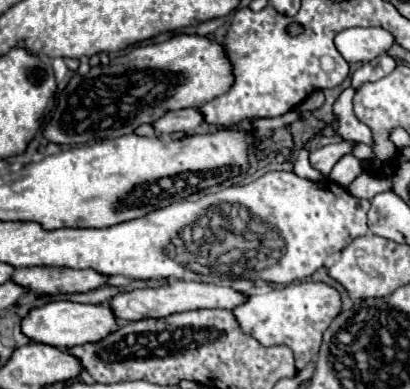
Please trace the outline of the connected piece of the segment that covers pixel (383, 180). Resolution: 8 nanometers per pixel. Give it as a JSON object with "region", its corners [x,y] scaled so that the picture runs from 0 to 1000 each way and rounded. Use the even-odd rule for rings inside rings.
{"region":[[[880,445],[876,455],[866,455],[866,465],[856,476],[846,476],[846,491],[861,506],[876,512],[905,512],[920,496],[949,491],[954,486],[954,460],[949,455],[924,455],[924,450],[905,450],[905,445]]]}

